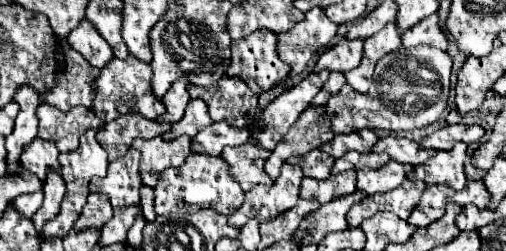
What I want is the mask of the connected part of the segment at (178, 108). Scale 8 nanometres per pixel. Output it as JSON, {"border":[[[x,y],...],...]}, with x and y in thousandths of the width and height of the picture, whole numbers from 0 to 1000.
{"border":[[[358,307],[358,315],[350,315],[350,323],[334,347],[334,363],[330,363],[326,386],[322,386],[322,410],[326,410],[326,426],[330,426],[330,450],[318,466],[318,482],[346,490],[346,482],[354,482],[354,474],[362,466],[366,426],[370,426],[370,410],[374,410],[370,339],[374,339],[370,307]]]}

